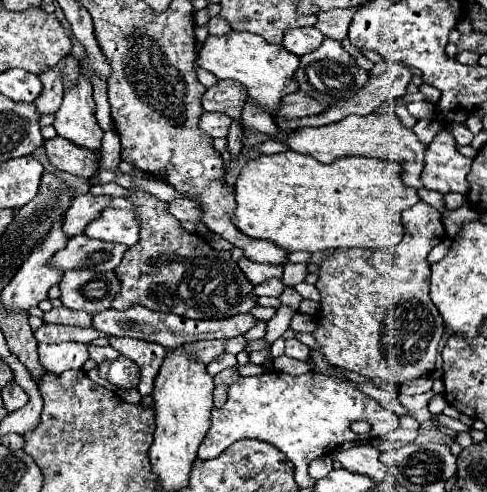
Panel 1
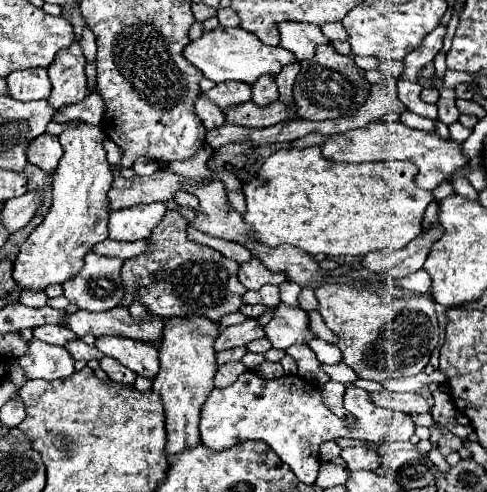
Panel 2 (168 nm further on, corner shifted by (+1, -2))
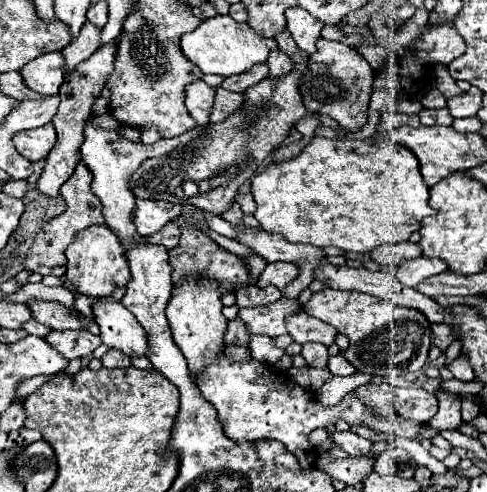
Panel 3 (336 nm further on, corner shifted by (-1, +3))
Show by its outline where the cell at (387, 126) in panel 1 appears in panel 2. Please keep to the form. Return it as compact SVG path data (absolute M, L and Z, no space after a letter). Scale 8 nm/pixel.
M369 122L363 128L347 130L327 136L323 142L323 156L337 162L377 162L377 160L409 160L419 166L417 186L423 190L435 190L447 176L467 164L461 154L461 146L453 140L443 140L437 132L413 130L401 122Z

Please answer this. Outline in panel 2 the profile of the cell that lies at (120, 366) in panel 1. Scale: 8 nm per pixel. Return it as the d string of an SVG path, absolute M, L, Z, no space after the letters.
M105 356L105 358L101 360L101 368L103 368L103 372L105 372L113 382L119 382L119 384L131 386L131 384L135 382L135 378L137 378L137 374L135 374L133 370L125 368L121 362L117 362L117 360L109 358L109 356Z

